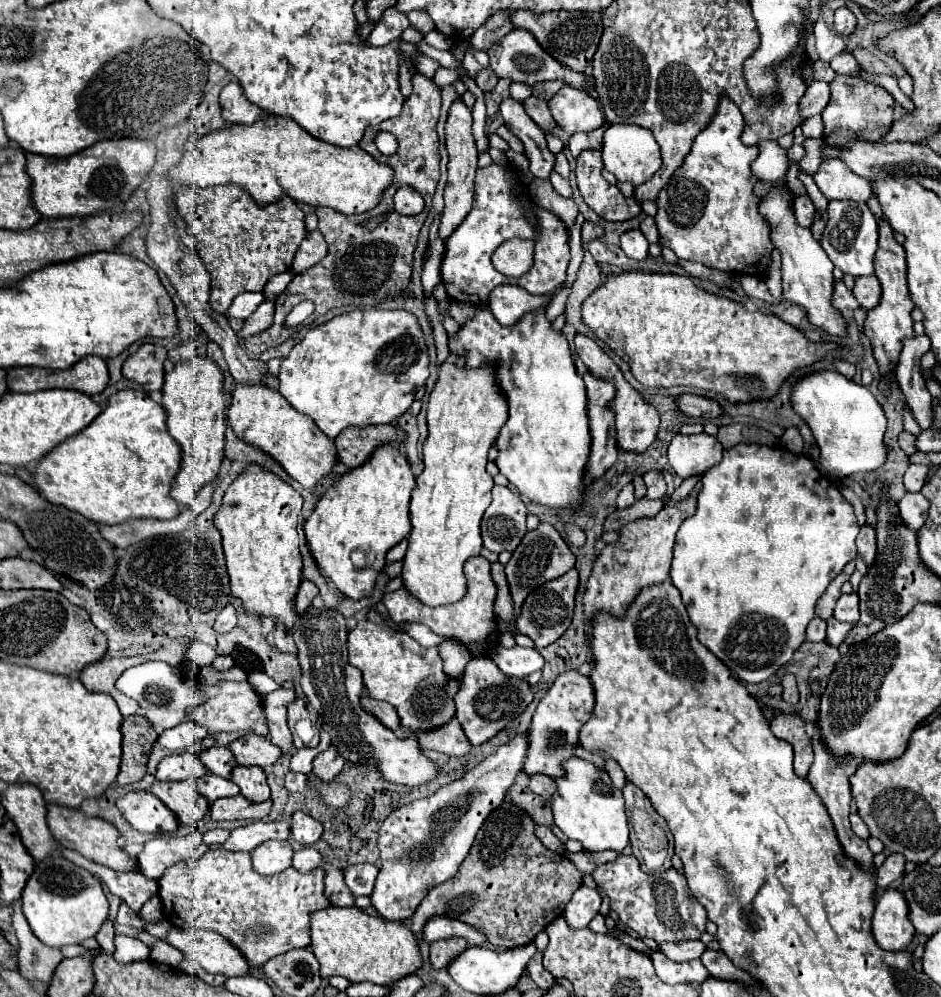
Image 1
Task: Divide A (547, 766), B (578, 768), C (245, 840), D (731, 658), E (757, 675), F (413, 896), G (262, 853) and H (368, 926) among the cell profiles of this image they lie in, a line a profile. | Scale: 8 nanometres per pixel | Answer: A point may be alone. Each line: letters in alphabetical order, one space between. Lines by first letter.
A
B
C
D E
F
G
H

